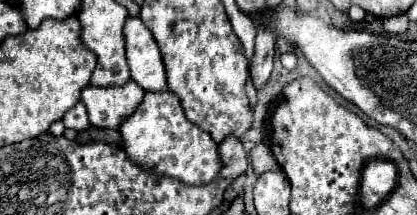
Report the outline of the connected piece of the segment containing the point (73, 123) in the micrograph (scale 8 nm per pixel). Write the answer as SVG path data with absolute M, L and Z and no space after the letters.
M79 102L79 106L75 106L75 108L71 108L71 110L65 114L63 122L65 122L65 126L67 126L67 128L77 130L77 132L83 132L83 130L87 130L87 128L91 126L91 122L89 122L89 118L87 118L87 110L85 110L83 102Z

